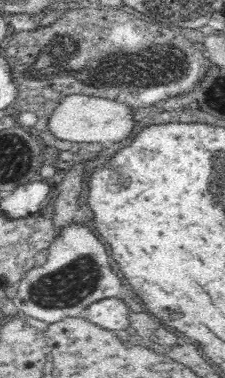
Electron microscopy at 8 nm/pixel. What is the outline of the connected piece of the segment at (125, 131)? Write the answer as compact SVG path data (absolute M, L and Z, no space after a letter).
M68 95L61 105L57 106L49 119L49 130L56 139L75 141L75 143L103 143L113 141L118 143L133 136L136 121L134 120L135 106L123 105L123 102L98 98L88 95Z

